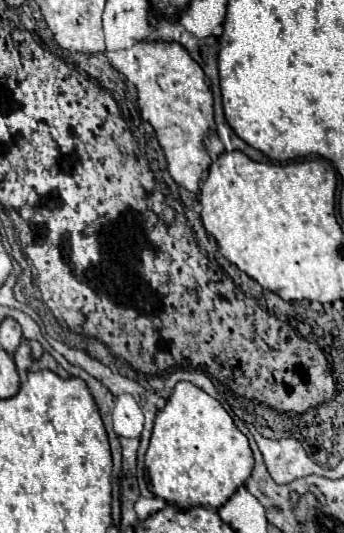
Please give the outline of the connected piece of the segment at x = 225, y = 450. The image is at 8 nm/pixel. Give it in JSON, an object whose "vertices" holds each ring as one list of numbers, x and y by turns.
{"vertices":[[180,381,166,407,156,413,144,464,150,493,180,511,188,511,198,505,222,507,250,477,254,457,248,439,236,429,226,409,200,387]]}

